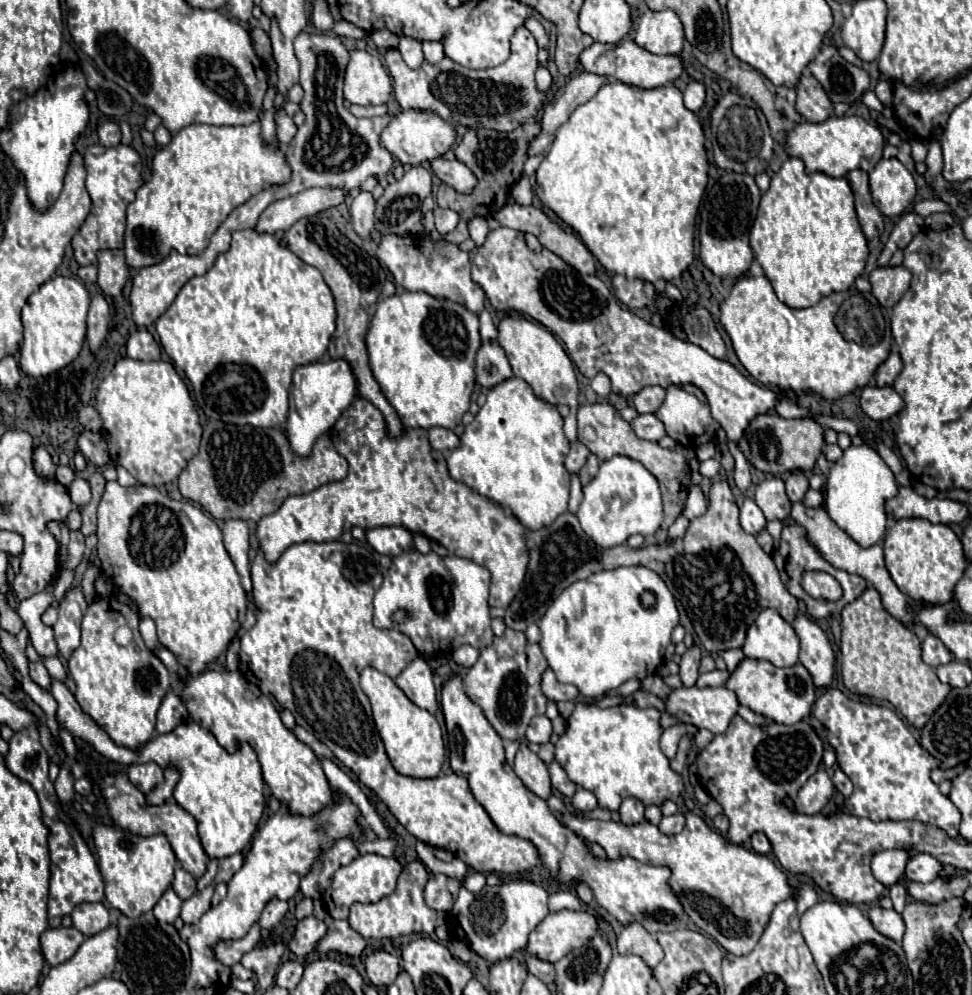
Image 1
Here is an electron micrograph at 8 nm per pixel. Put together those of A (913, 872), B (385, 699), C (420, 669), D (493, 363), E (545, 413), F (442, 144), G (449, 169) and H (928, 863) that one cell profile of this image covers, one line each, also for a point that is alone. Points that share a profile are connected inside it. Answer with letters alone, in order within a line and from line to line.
A H
B
C
D
E
F
G

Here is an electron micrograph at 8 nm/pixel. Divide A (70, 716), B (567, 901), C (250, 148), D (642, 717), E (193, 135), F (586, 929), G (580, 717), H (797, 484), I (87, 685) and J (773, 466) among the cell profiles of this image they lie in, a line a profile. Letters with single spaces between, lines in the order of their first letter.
A
B
C E
D G
F
H
I
J

